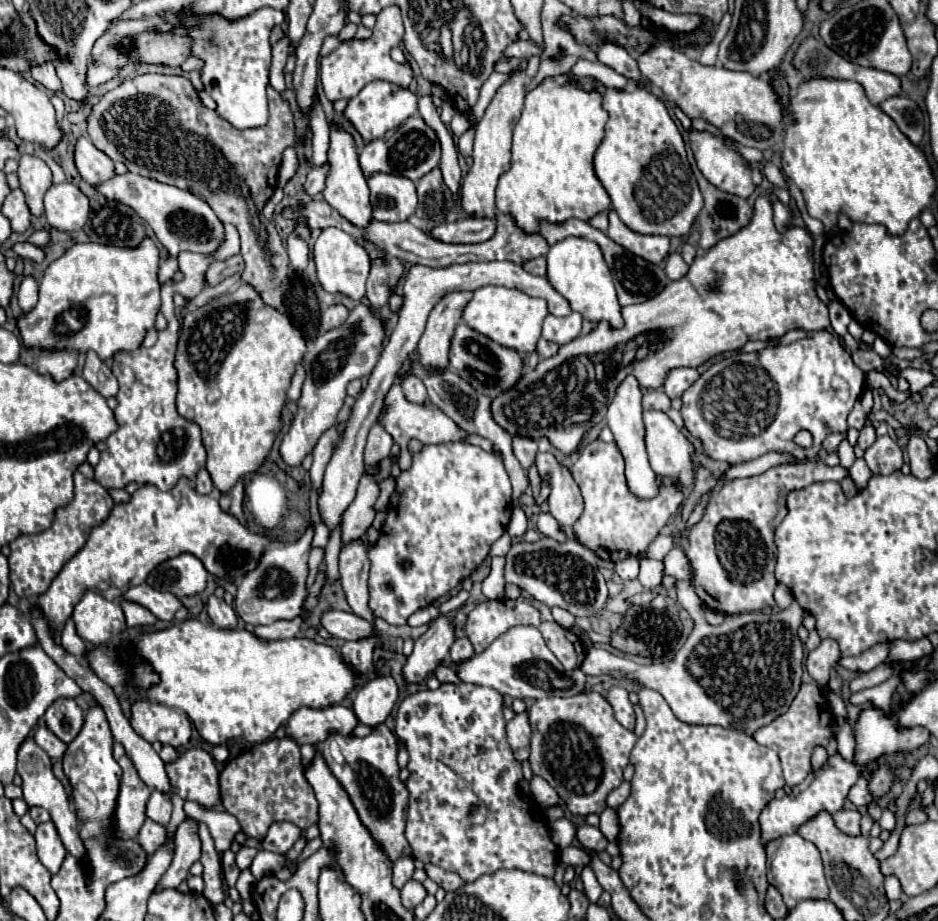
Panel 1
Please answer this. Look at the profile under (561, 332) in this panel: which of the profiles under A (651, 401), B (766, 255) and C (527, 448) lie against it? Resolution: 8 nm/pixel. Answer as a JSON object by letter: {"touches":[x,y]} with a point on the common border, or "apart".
{"A":"apart","B":{"touches":[572,340]},"C":"apart"}

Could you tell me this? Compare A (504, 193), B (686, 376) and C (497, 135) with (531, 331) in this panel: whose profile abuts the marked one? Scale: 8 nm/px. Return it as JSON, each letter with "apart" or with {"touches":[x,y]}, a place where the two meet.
{"A":"apart","B":"apart","C":"apart"}

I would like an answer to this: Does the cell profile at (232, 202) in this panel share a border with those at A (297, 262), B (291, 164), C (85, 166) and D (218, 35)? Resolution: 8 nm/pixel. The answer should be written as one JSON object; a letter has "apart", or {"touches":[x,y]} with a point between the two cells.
{"A":{"touches":[288,259]},"B":{"touches":[279,164]},"C":{"touches":[99,149]},"D":{"touches":[241,128]}}

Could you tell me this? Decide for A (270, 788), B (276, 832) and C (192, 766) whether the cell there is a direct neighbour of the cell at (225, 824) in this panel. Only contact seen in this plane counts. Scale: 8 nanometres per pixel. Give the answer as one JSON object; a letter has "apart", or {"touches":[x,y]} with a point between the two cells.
{"A":{"touches":[235,818]},"B":"apart","C":{"touches":[195,802]}}

